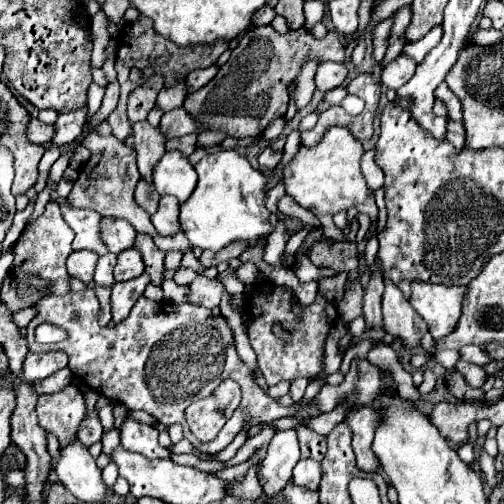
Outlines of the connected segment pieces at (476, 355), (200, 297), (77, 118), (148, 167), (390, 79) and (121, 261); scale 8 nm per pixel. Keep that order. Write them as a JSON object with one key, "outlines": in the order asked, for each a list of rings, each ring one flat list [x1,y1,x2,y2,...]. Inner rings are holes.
{"outlines":[[[464,346,460,350,460,360,466,360,466,362,478,364,478,366,484,366,490,362,490,358,486,356,486,352,480,346]],[[198,276,192,284,190,284,192,292,190,292,190,302,198,304,198,306,206,306,206,308,216,308,222,302,224,296,224,284,220,280,208,280,204,276]],[[78,108,70,114,60,114,56,120,56,134,54,134,54,144,69,144,74,141,82,132,86,121,88,108]],[[146,120,134,124,134,150,136,162,142,180,152,184,152,166,158,164,160,156,164,156,164,136,158,128,152,128]],[[398,56,382,70,382,84,386,88,398,90,402,84,410,80,410,76,414,74,414,68,416,68,414,60,410,60,408,56]],[[136,248,124,250,118,254,118,264,114,268,114,278,120,274,120,280,132,280,144,272,144,262,142,256]]]}

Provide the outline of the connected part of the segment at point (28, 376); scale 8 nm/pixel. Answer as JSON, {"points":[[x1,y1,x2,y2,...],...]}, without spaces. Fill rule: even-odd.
{"points":[[62,350,38,352,38,354,30,352,24,360,24,380,28,380,28,382,44,380,46,376,64,368,66,364,68,364,68,354]]}

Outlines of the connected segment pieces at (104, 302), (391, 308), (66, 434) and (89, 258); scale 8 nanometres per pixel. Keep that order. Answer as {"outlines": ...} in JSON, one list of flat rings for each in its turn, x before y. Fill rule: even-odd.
{"outlines":[[[96,286,96,296,100,300,100,324,106,326,110,322,110,290]],[[386,280,382,314,384,314,384,330,388,334,398,338,408,350,420,348,420,340,428,332,428,326,404,298,400,288,394,286,390,280]],[[70,384,62,392,40,396,36,404,36,414,40,426,46,432,56,434,60,446,64,448,72,440,76,440,78,426,86,418,84,396,78,392,76,386]],[[90,250,72,252,68,256,68,262,66,262,68,274,72,278,78,278,84,284,88,284,88,282,92,282,92,272,96,268,96,260,98,260,98,254,96,252,90,252]]]}

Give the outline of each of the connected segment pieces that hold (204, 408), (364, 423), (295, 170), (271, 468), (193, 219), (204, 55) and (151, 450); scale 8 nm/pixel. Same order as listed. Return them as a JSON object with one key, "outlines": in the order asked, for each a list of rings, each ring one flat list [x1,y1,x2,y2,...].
{"outlines":[[[231,379,222,381,212,395,196,400,186,408,186,420,192,434,200,442,214,440,240,401,239,384]],[[372,406,354,408,346,416,346,422,350,424,354,432,352,448,356,454,356,464,364,472,378,472,380,468,380,462,376,460,376,454,372,452,372,438,380,420,382,420,382,414,378,412,378,408,372,408]],[[328,128,322,142,314,148,302,146,294,160,284,168,282,182,286,184,286,194,292,196,300,206,312,210,320,220,322,232,338,242,346,242,344,230,336,228,334,214,356,208,358,214,368,214,372,222,378,220,378,206,372,190,368,188,362,172,360,160,364,156,364,146,346,128]],[[296,428,278,430,268,444,268,456,264,458,260,472,260,484,268,496,278,494,290,482,292,468,298,460,300,448]],[[236,150,210,152,194,170,198,172,198,186,192,196,180,204,182,232,194,248,218,252,234,242,246,242,250,246,272,232,270,210,264,204,268,176,254,170,244,156]],[[140,14,136,22,130,22,130,24,122,26,122,30,116,36,116,44,118,44,118,50,116,50,116,64,114,66,116,66,118,82,120,82,120,102,118,102,116,110,112,112,112,116,108,118,108,122,110,122,112,132,114,132,114,136,118,140,124,140,128,136,128,132,130,132,130,124,128,124,128,118,126,118,126,102,128,102,130,92,134,90,134,82,128,80,130,68,134,68,134,66,140,68,144,72,144,76,162,74,164,76,164,88,172,88,182,78,186,78,188,72,212,66,218,60,218,56,224,50,228,50,228,42,224,42,224,40,218,40,212,46,186,46,186,48,180,48,174,42,170,42,168,38,158,36,152,30,152,20,148,20,144,14]],[[124,420,120,428,122,448,128,452,138,452,146,458,168,458,170,450,160,446,156,440,156,428,140,424,134,420]]]}

